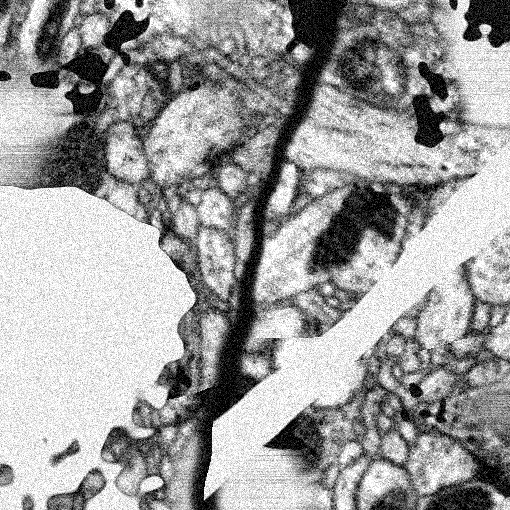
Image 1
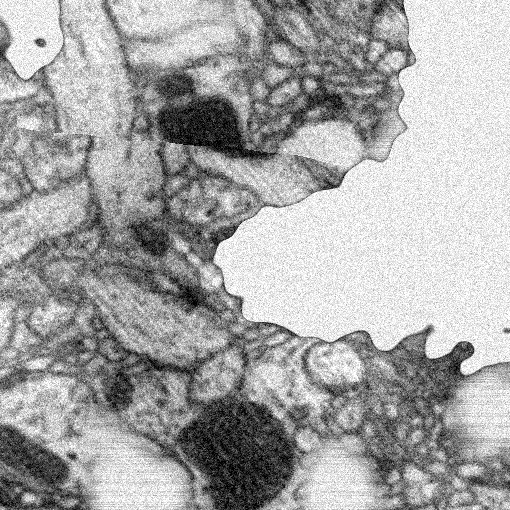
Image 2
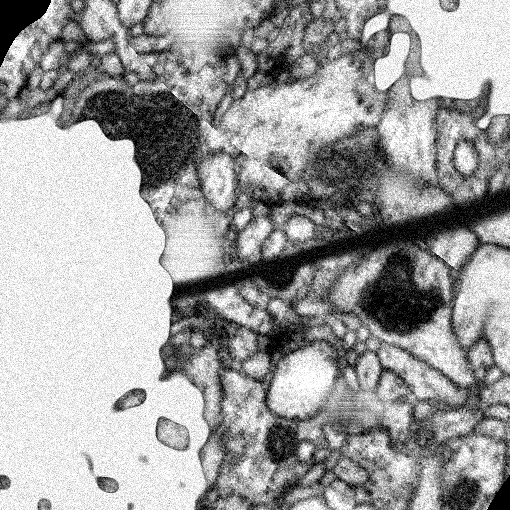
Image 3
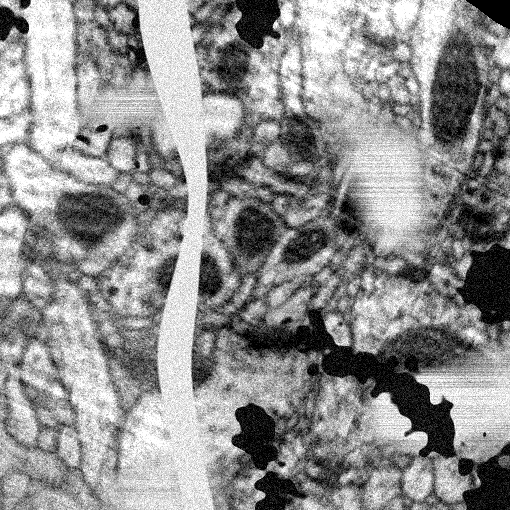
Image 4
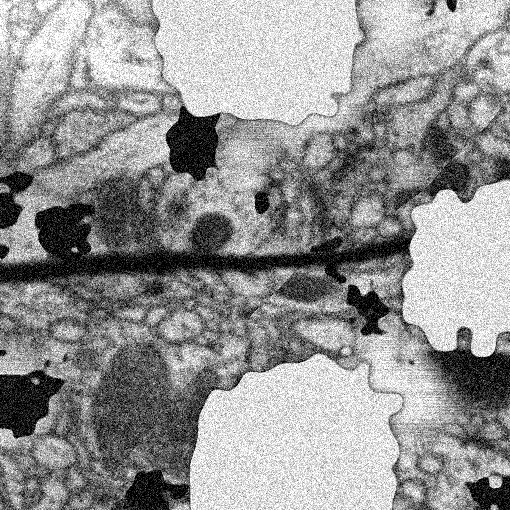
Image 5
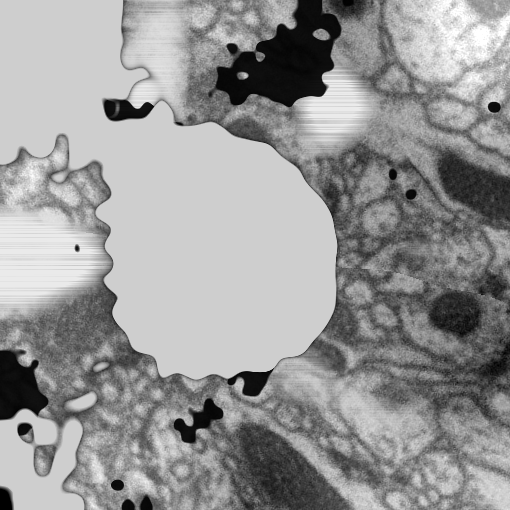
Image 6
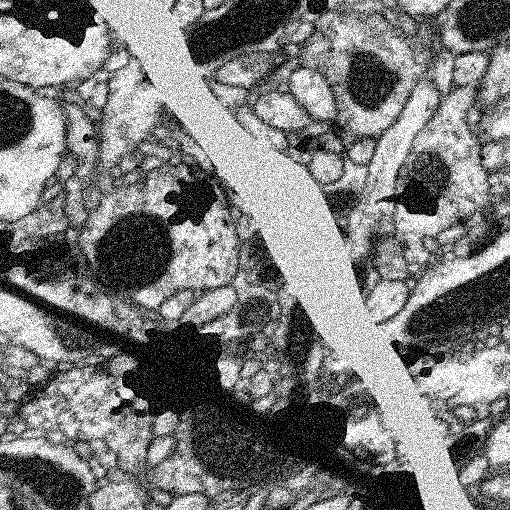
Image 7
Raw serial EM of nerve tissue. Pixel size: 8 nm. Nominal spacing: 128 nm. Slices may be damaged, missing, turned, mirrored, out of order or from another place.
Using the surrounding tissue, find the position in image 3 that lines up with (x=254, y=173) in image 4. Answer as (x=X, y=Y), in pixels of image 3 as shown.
(x=270, y=328)

